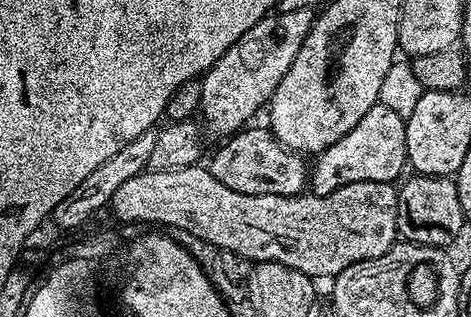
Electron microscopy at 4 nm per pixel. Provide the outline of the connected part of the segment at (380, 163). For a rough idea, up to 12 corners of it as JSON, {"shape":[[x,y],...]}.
{"shape":[[369,108],[309,170],[310,193],[394,183],[407,123]]}

